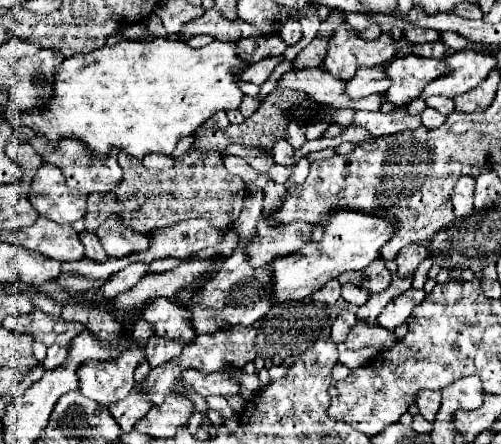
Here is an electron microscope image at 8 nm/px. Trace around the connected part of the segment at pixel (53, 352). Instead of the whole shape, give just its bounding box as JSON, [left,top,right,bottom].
[43,345,67,369]

